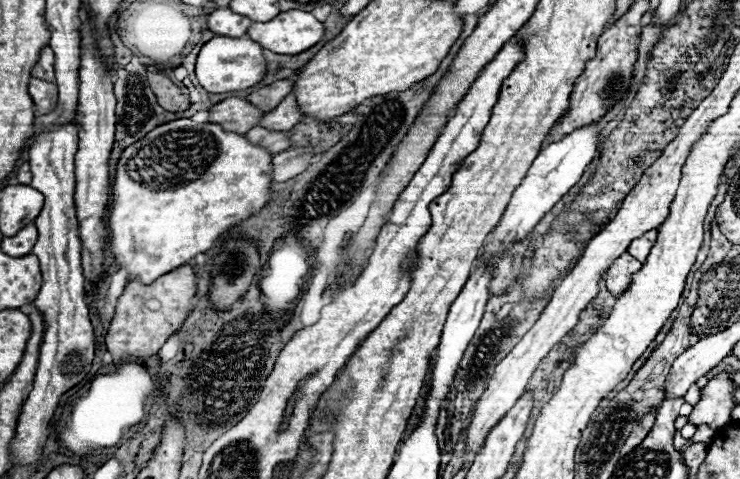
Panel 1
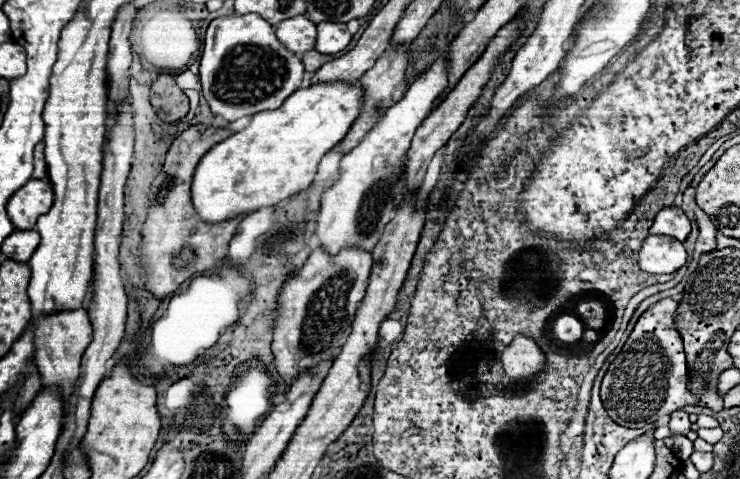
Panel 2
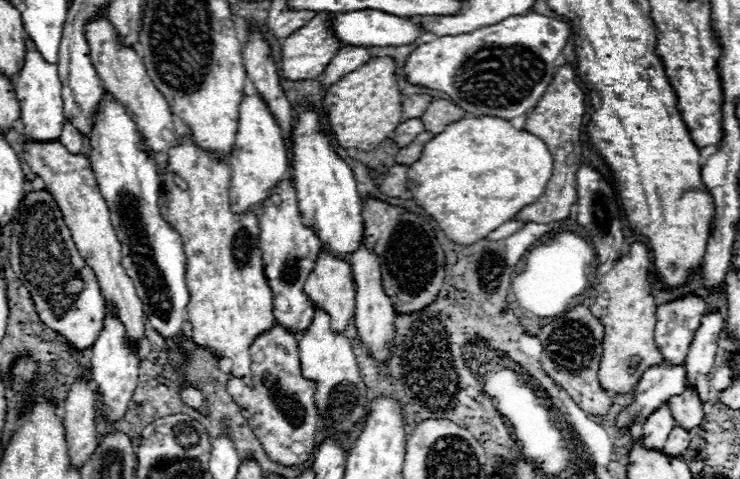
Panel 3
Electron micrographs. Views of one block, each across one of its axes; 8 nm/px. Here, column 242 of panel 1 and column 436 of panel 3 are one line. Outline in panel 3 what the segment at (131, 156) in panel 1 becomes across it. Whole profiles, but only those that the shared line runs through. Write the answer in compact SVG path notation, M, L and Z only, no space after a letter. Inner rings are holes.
M472 116L450 124L424 146L420 160L416 160L408 170L408 190L416 204L420 204L438 222L450 240L456 244L474 244L504 222L512 220L524 206L532 204L544 192L552 176L552 168L554 158L542 138L516 130L510 120L498 116Z

